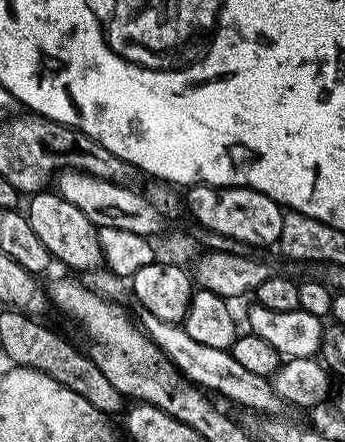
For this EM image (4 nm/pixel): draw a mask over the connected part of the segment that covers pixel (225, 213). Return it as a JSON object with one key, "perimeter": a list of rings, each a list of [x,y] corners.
{"perimeter":[[[195,185],[184,191],[185,202],[198,227],[239,240],[250,248],[280,243],[283,232],[283,207],[263,192],[238,186]]]}

